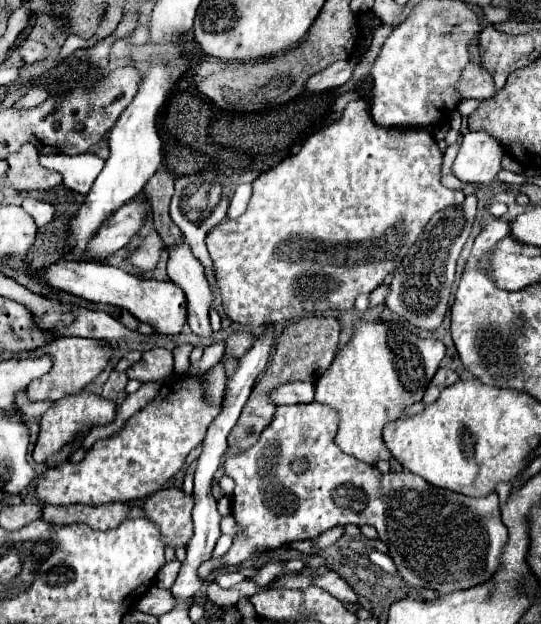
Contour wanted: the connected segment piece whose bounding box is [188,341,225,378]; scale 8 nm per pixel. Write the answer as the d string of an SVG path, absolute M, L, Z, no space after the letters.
M223 341L216 342L212 346L206 347L200 360L193 365L191 364L188 373L201 378L210 368L222 359L224 351L225 343Z

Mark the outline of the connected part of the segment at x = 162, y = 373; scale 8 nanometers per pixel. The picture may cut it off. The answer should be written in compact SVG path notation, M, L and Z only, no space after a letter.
M153 348L143 354L143 358L127 370L131 380L139 382L159 382L173 374L173 354L165 348Z

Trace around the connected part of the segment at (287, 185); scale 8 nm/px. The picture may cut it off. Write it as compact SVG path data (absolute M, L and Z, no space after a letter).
M357 100L347 104L343 116L329 124L327 128L311 134L305 144L301 146L299 154L285 158L281 164L275 168L263 172L257 176L253 182L253 196L249 200L249 208L243 216L237 220L225 218L217 228L213 228L207 236L207 248L209 256L215 266L215 278L211 280L211 286L215 294L221 296L221 304L225 314L233 322L241 322L247 326L261 326L261 324L277 324L285 318L295 318L295 316L305 316L305 314L315 314L315 312L325 312L325 310L351 310L355 306L355 298L363 292L373 292L389 272L397 268L397 264L405 258L407 250L415 244L417 236L425 230L427 222L431 220L433 214L447 206L457 206L465 202L465 194L459 190L449 190L441 184L441 160L443 152L435 144L433 136L427 130L401 130L401 128L381 128L379 124L373 122L369 116L369 108L365 100Z

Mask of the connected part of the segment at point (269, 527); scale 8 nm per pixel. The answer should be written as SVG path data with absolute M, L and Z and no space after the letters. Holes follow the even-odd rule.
M311 402L311 404L297 404L297 406L279 406L275 410L275 418L273 422L263 430L261 438L245 452L239 452L239 454L233 454L225 460L225 474L229 478L233 478L235 482L235 490L233 490L233 496L231 496L231 514L233 518L237 520L237 524L241 526L241 534L235 538L231 550L217 558L217 564L219 568L221 566L237 566L245 560L251 560L255 558L257 554L261 552L267 552L267 550L275 550L275 548L281 548L281 546L287 546L291 542L297 542L297 540L311 540L311 538L317 538L319 534L323 534L325 530L333 528L333 526L347 526L347 524L357 524L357 526L363 526L363 524L371 524L377 528L377 534L379 534L379 540L387 544L389 548L389 554L399 570L399 576L409 584L409 586L415 586L415 588L431 588L439 594L449 594L449 592L457 592L457 590L467 590L467 588L473 588L473 586L479 586L487 580L491 580L499 566L501 566L501 556L503 556L503 548L507 544L507 538L509 538L509 532L505 528L505 524L501 522L501 512L499 512L499 500L497 500L497 494L489 494L485 498L469 498L469 496L463 496L463 494L457 494L457 492L451 492L451 490L443 490L443 488L437 488L437 486L431 486L429 482L425 482L421 476L415 476L411 472L381 472L377 466L373 464L361 464L355 456L349 456L345 452L341 452L335 444L335 434L337 434L337 410L329 408L327 404L319 404L319 402ZM299 456L305 456L307 462L309 462L309 468L303 472L303 474L295 474L291 470L291 462L293 458L299 458Z

